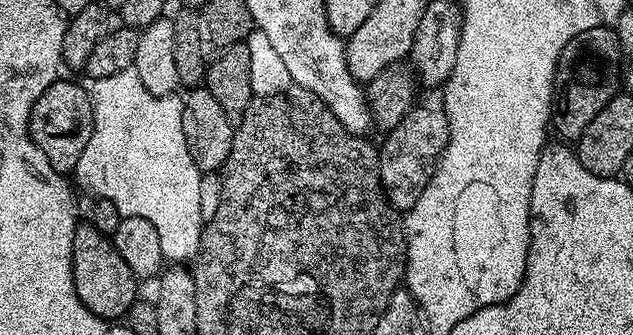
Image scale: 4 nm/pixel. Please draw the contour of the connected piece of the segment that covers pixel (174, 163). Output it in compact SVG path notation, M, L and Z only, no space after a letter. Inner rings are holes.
M135 67L127 68L126 70L122 70L118 74L110 74L110 78L102 78L101 80L95 81L91 85L90 95L92 98L92 113L94 114L94 126L92 127L92 137L90 138L90 142L86 142L86 150L82 150L82 158L78 158L78 166L76 167L76 171L74 173L74 180L77 185L81 184L82 187L85 188L86 191L89 192L89 197L105 200L106 202L114 202L114 206L118 206L118 210L120 211L121 217L125 216L133 216L134 218L146 218L150 222L150 226L154 226L154 230L158 230L158 242L162 242L162 254L164 255L165 261L168 262L188 262L195 257L196 253L200 251L200 235L204 233L205 221L202 218L201 213L201 199L199 197L199 184L200 179L202 177L202 173L200 167L195 164L190 158L190 150L186 146L186 134L182 134L182 106L184 105L183 99L179 95L173 94L170 96L155 96L154 94L150 94L150 90L146 90L146 86L140 80L140 76L136 73Z

